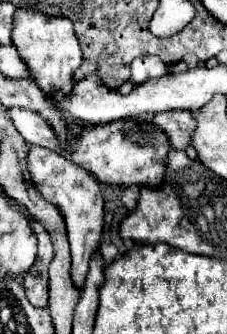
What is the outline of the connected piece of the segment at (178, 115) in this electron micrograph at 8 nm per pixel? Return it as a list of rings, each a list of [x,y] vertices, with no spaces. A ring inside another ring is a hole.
[[[169,110],[169,112],[159,112],[159,114],[141,114],[135,120],[159,126],[167,134],[171,148],[185,150],[185,146],[191,144],[189,136],[193,134],[195,120],[185,110]]]

